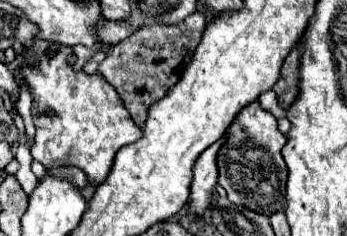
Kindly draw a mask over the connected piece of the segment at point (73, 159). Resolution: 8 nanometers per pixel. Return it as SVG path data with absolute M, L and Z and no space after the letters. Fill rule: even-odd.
M37 40L33 50L41 56L41 62L33 68L23 68L21 72L33 94L31 110L37 132L31 146L31 156L45 168L51 168L47 174L66 178L80 188L84 188L88 182L97 186L107 178L119 148L137 142L143 132L131 120L115 88L111 88L111 84L101 74L75 72L73 66L67 64L67 58L71 56L69 46L61 46L59 54L49 60L45 56L47 46L51 46L51 42Z

